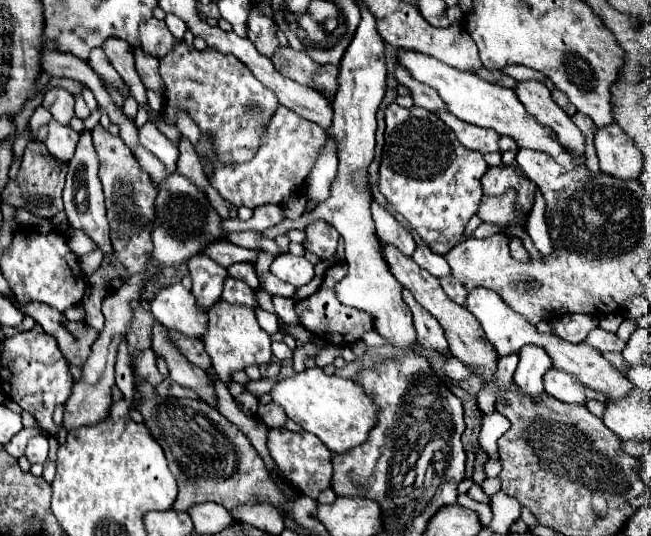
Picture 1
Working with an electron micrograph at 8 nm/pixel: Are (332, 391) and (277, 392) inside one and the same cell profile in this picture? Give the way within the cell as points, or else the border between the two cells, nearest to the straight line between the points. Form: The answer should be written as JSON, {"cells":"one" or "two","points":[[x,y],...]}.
{"cells":"one","points":[[305,393]]}

